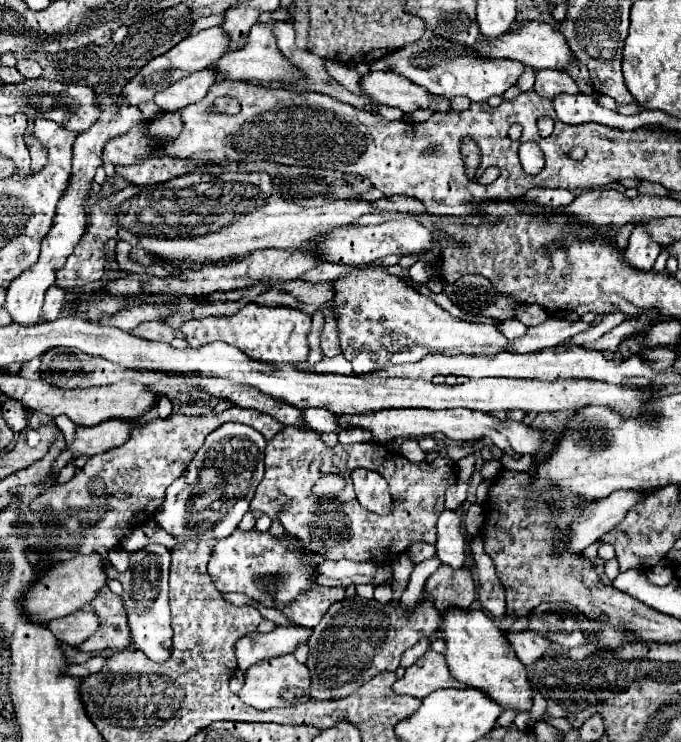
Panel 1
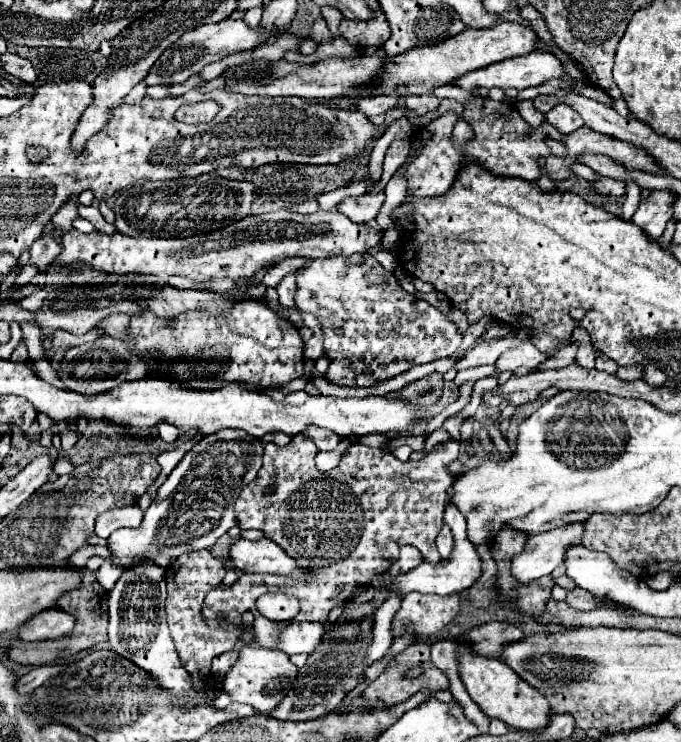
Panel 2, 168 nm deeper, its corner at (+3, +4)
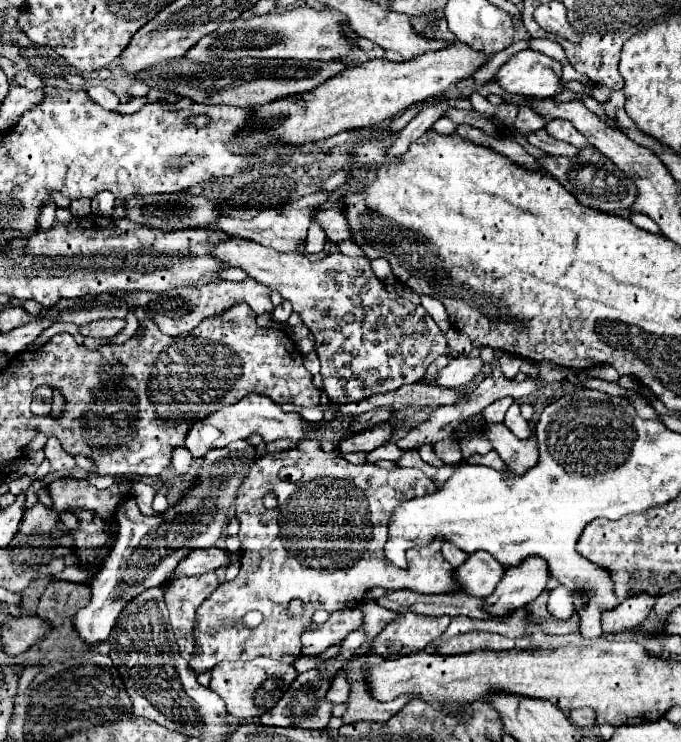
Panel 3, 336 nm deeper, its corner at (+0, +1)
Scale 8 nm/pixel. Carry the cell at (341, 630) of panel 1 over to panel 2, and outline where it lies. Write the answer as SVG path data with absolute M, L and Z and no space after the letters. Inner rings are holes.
M363 618L361 622L345 622L327 626L327 636L307 660L303 668L299 668L295 678L295 692L285 696L277 708L271 710L271 716L277 720L315 720L329 712L335 712L343 698L363 680L361 672L365 670L363 658L367 652L367 646L371 644L371 618Z

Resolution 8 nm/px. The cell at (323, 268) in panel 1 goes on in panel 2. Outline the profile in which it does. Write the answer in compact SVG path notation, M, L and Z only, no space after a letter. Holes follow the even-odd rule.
M287 274L287 276L283 278L283 282L277 286L279 304L285 306L285 308L293 308L293 306L295 306L295 304L293 304L293 292L295 292L295 288L293 288L293 274Z

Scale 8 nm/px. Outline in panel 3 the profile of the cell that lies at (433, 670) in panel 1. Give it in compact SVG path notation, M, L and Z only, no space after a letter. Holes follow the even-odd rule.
M348 663L344 665L344 671L348 673L350 681L350 699L348 709L342 715L344 723L356 723L356 721L388 721L392 715L396 715L408 701L410 695L400 695L400 699L394 699L390 703L380 703L378 699L372 699L372 693L368 693L368 681L364 679L364 669L360 663Z

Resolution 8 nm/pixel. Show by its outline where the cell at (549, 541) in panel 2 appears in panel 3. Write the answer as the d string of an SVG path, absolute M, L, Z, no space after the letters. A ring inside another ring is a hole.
M524 559L520 567L506 567L496 591L484 599L484 609L494 615L508 615L534 601L544 591L548 579L548 563L540 559Z

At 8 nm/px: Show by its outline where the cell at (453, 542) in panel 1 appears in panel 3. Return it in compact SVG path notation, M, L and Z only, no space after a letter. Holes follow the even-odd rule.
M444 541L444 545L442 545L442 555L444 555L444 559L446 559L452 567L458 567L458 565L464 563L464 559L468 557L468 555L464 555L464 551L452 547L452 543L448 543L448 541Z

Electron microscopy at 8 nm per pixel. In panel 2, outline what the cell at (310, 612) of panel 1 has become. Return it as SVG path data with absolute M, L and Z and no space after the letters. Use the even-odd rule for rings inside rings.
M301 434L301 436L295 436L285 448L279 448L279 446L275 446L275 444L269 442L269 444L265 446L265 452L263 452L263 466L261 466L261 470L257 472L255 482L247 484L247 486L241 490L241 496L239 496L237 502L235 502L235 516L237 516L239 528L241 528L241 530L249 530L249 528L261 530L261 532L265 534L265 538L273 540L273 542L275 542L277 546L281 546L291 558L295 558L295 562L297 562L299 568L307 570L307 578L273 576L273 574L247 574L247 576L239 576L239 580L237 580L235 584L227 586L227 592L225 592L225 586L217 586L215 590L211 590L211 592L205 596L205 602L203 602L203 608L201 608L201 616L203 616L203 620L205 620L207 624L211 624L211 620L217 616L217 612L225 612L225 614L227 614L227 620L221 620L221 624L223 624L225 628L229 628L229 626L239 626L239 624L241 624L241 614L243 614L245 610L251 610L251 612L255 614L255 622L253 622L253 640L259 642L259 646L263 646L263 648L279 650L279 632L281 632L283 628L279 628L279 622L271 622L271 620L267 620L265 616L261 616L259 610L255 608L255 602L257 602L257 598L259 598L261 594L271 592L271 590L281 590L281 592L293 594L293 596L297 596L297 598L301 600L301 612L293 618L293 622L295 622L295 620L297 620L297 622L299 622L299 620L325 622L325 620L327 620L327 614L329 614L335 606L341 606L341 596L343 596L345 592L353 592L353 590L357 590L359 586L371 586L371 582L373 582L375 576L379 576L379 574L383 574L383 572L387 572L387 570L391 568L391 564L399 558L399 548L401 548L401 544L411 544L411 546L415 546L415 548L421 552L421 558L427 560L427 562L439 562L439 560L441 560L441 556L439 556L439 552L437 552L437 546L435 546L435 538L437 538L437 534L439 534L439 530L441 530L441 526L443 526L443 512L445 512L445 504L449 502L449 488L451 488L451 484L453 484L453 476L447 472L445 466L447 466L451 460L457 460L457 456L459 456L459 442L447 440L443 450L431 450L431 452L425 454L419 462L401 462L401 460L397 460L391 452L385 452L383 448L369 448L369 446L363 446L363 444L355 444L347 454L343 454L339 466L333 468L333 470L329 470L329 472L319 472L319 470L317 470L317 466L315 466L315 456L317 456L317 454L318 449L317 446L315 446L315 442L313 442L311 438L307 438L307 436L303 436L303 434ZM267 486L275 486L275 494L265 496L263 490L265 490Z

